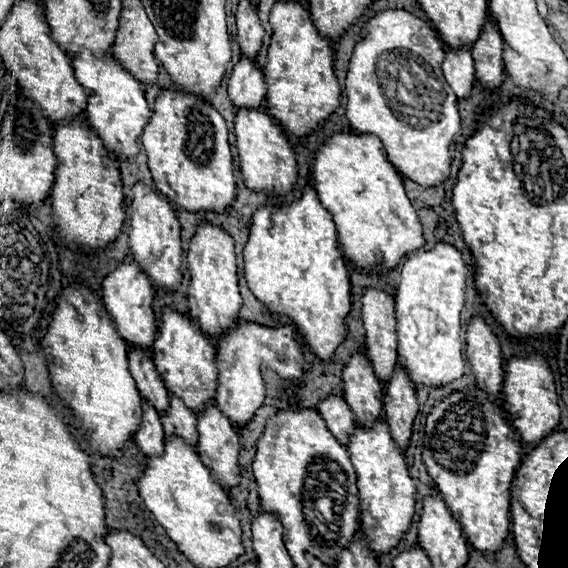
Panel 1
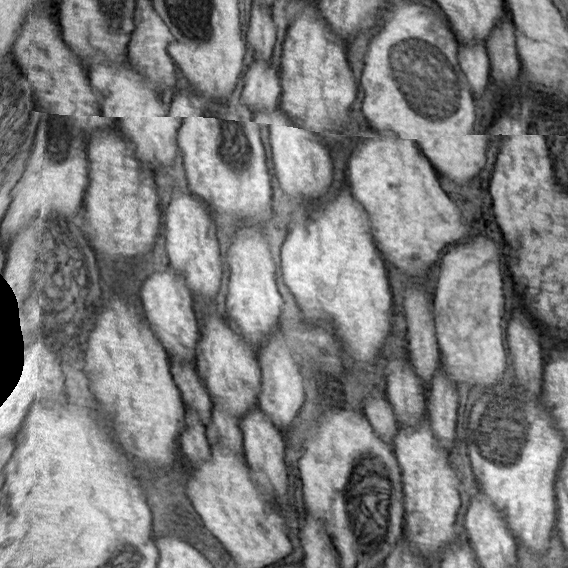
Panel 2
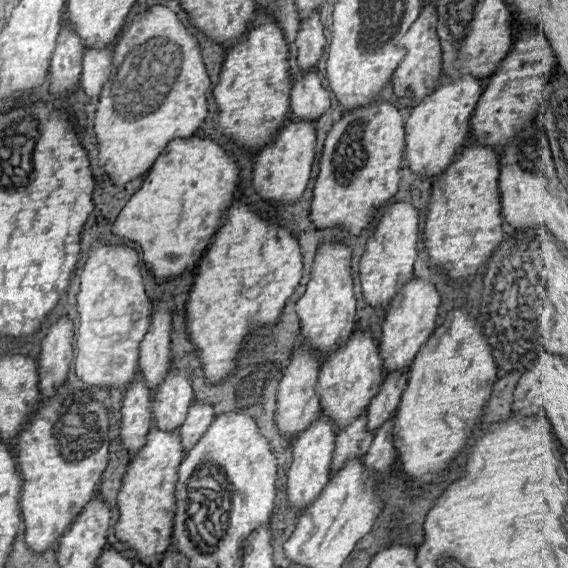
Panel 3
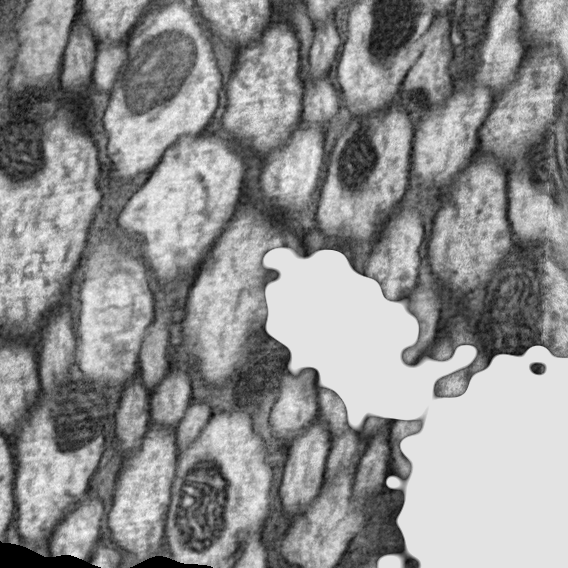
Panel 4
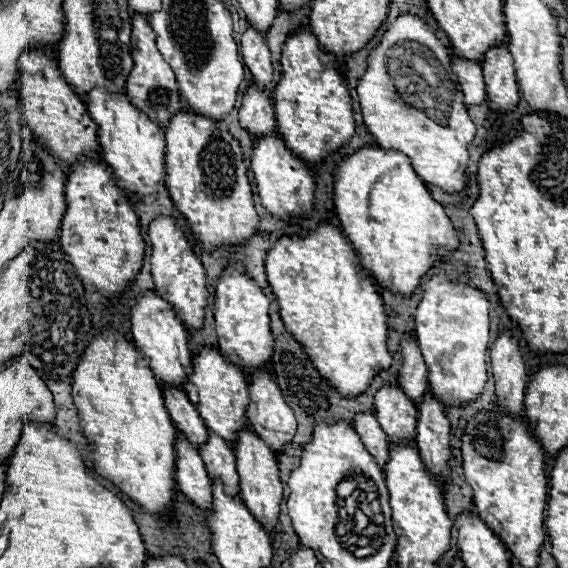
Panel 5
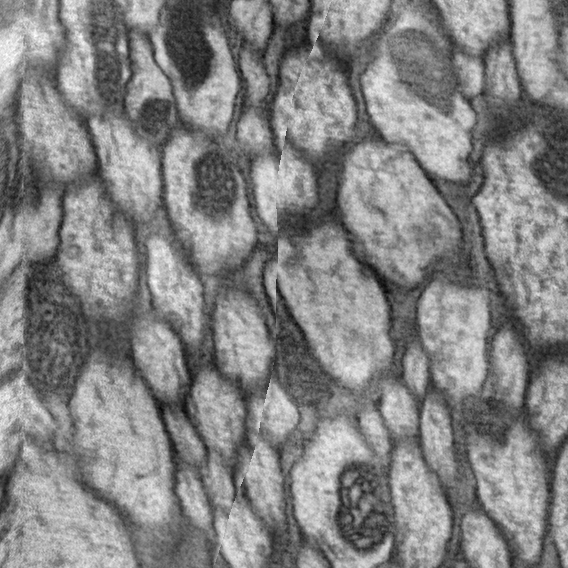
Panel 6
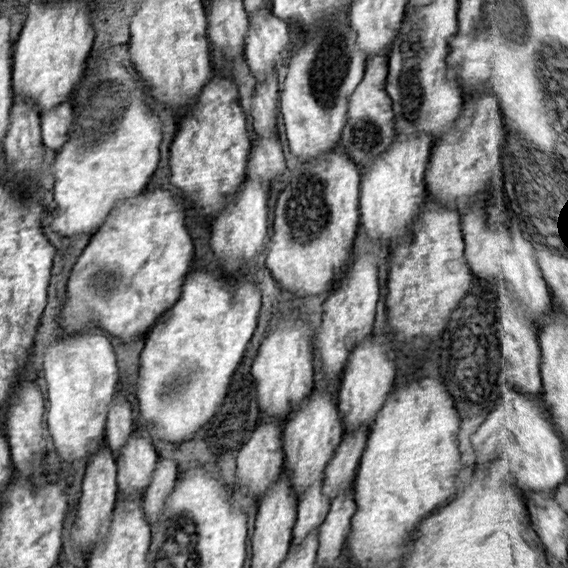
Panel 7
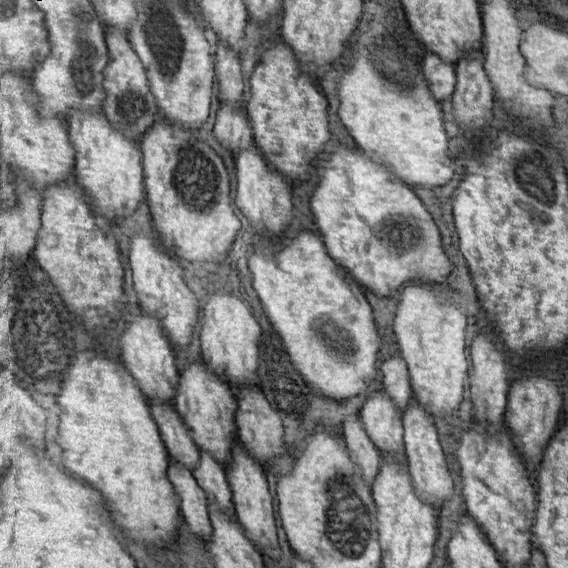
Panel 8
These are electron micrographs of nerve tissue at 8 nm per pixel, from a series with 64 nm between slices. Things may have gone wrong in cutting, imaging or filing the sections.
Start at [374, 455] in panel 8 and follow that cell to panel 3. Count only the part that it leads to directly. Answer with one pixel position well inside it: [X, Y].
[199, 416]

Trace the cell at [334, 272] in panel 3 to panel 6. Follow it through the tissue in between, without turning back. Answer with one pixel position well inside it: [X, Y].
[243, 350]

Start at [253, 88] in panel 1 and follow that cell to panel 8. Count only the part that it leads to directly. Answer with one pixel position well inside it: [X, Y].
[232, 130]

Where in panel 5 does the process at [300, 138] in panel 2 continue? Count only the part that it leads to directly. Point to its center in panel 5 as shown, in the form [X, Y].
[285, 184]

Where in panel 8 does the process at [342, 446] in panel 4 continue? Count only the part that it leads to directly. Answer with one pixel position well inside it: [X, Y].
[213, 477]

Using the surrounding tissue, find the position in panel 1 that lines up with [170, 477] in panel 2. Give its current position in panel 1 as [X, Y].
[125, 475]

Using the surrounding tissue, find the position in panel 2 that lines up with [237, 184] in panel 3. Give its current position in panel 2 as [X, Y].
[346, 184]

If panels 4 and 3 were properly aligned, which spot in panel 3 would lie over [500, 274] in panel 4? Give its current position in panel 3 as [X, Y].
[496, 267]

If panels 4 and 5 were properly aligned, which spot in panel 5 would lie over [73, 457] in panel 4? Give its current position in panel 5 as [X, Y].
[489, 468]

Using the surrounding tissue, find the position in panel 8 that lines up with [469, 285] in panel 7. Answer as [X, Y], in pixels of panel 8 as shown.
[38, 260]

